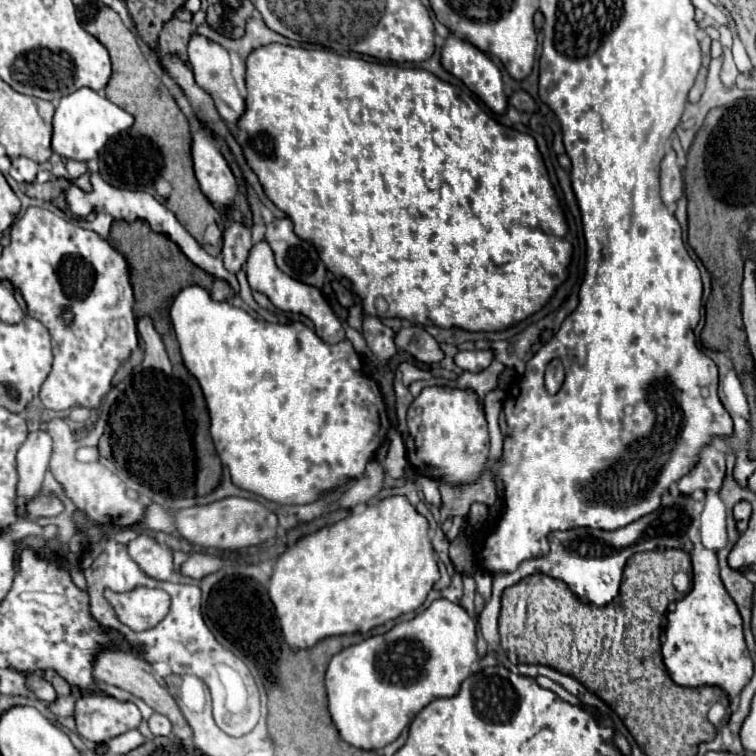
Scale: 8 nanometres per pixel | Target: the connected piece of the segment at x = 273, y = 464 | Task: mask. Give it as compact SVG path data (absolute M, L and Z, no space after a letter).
M191 285L185 287L173 301L171 305L171 321L173 321L173 329L181 347L181 355L183 355L183 363L187 367L187 371L199 381L205 401L207 401L207 409L209 409L209 417L211 417L211 439L215 445L215 451L221 459L221 463L229 469L231 473L231 481L233 485L237 485L239 489L245 489L249 493L261 495L269 501L275 503L285 503L285 505L303 505L303 503L313 503L319 499L321 493L327 493L335 487L345 485L349 479L359 479L365 473L365 465L373 459L375 451L379 449L379 445L385 441L387 431L389 431L389 419L385 415L385 403L379 391L379 385L367 377L361 375L361 359L357 355L357 351L353 349L353 345L349 341L341 341L335 345L329 345L325 341L321 341L309 327L301 322L283 325L279 323L268 323L263 319L253 319L247 311L237 309L233 305L229 305L227 301L215 301L211 299L209 291L205 291L203 287Z

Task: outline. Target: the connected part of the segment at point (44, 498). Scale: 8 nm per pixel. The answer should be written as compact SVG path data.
M39 495L33 503L29 503L29 513L31 517L53 517L63 511L63 505L57 497L51 495Z

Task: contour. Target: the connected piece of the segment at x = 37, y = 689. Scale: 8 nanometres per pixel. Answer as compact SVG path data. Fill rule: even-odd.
M29 673L27 675L27 687L35 693L37 699L41 699L45 703L55 703L55 699L57 699L57 693L55 693L53 685L49 681L45 681L41 675Z

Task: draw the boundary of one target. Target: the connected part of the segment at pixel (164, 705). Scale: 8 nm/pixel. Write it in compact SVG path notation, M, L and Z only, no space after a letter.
M117 647L117 649L101 649L97 655L95 655L95 661L93 661L93 677L97 681L105 681L109 685L115 685L115 687L121 687L129 693L133 693L135 697L143 699L151 709L155 709L157 713L169 717L169 721L173 723L173 733L181 739L189 739L191 737L191 729L187 725L187 721L183 719L175 699L171 697L171 693L167 691L167 685L163 681L163 677L159 677L155 673L155 669L143 661L139 655L135 655L133 651L125 649L125 647Z

